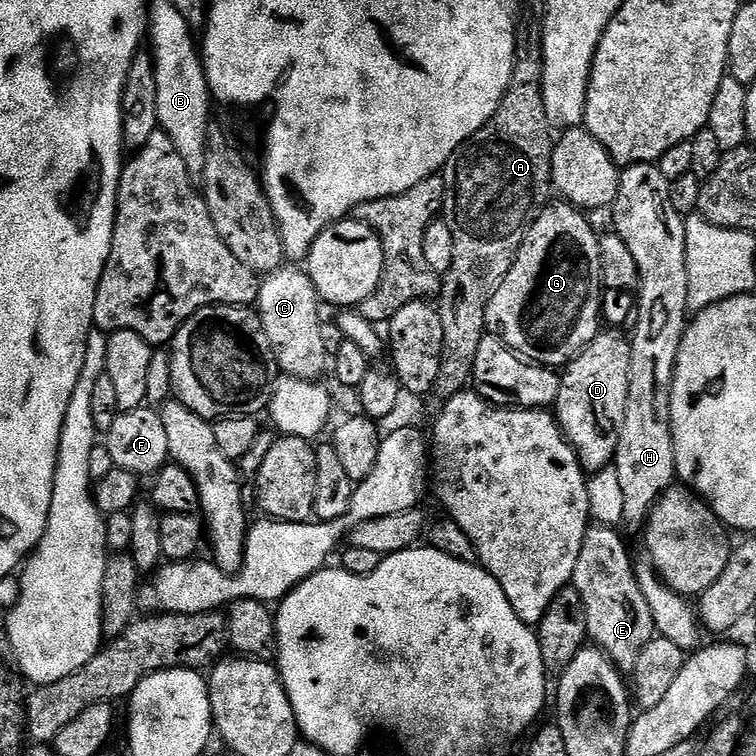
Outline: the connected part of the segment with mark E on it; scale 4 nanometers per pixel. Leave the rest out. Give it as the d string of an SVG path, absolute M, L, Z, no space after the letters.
M589 527L582 550L578 550L578 564L574 566L571 587L582 598L586 610L588 640L600 648L621 673L628 674L636 664L638 654L642 654L645 646L657 635L657 630L636 582L634 562L618 533L616 528Z

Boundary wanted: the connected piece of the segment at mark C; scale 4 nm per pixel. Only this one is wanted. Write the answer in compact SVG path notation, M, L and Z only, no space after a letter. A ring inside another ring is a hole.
M285 266L267 273L260 281L255 307L275 367L283 375L299 380L315 381L320 378L329 367L330 354L322 347L322 337L318 331L322 323L322 316L319 316L322 304L307 271L300 266Z

